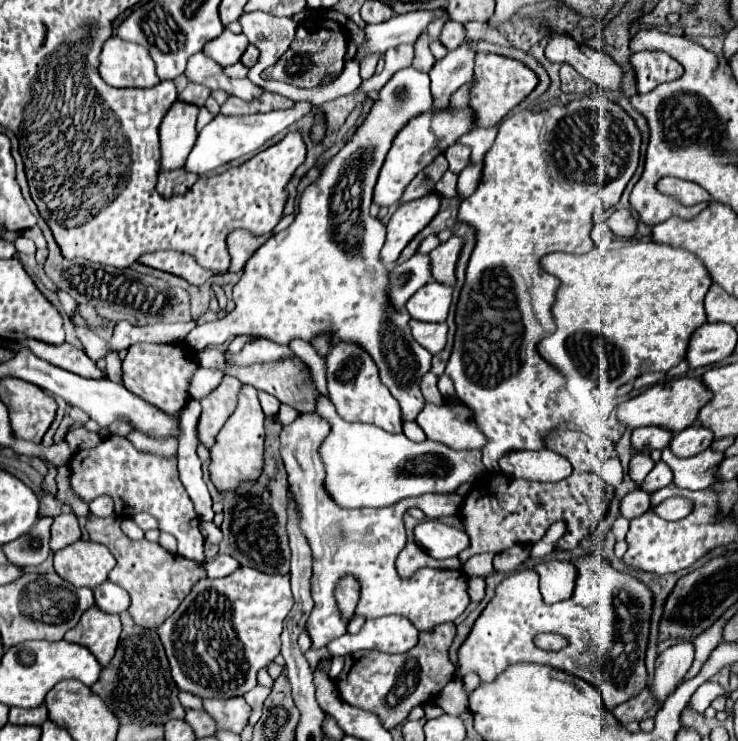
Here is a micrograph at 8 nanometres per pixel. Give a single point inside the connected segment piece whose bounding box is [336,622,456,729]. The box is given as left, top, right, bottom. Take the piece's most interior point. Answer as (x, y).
(390, 686)

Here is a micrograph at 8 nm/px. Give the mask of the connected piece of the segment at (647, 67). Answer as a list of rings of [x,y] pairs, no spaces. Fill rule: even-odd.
[[[642,51],[630,55],[630,65],[636,75],[638,93],[648,93],[656,85],[676,81],[684,71],[678,61],[670,59],[662,51]]]

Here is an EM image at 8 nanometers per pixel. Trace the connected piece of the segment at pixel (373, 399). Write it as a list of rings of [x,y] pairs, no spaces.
[[[340,341],[334,345],[326,357],[326,379],[328,379],[328,399],[336,407],[336,413],[344,421],[358,421],[358,423],[372,423],[388,433],[400,433],[402,421],[400,421],[400,409],[390,391],[382,385],[378,367],[370,353],[362,349],[356,343]]]

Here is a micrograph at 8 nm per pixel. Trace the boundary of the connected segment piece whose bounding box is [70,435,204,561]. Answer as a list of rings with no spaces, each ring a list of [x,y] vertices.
[[[112,435],[110,439],[102,441],[102,445],[98,445],[98,449],[82,451],[82,453],[72,457],[72,461],[70,461],[70,483],[72,483],[72,489],[82,499],[86,499],[88,503],[98,495],[110,495],[114,499],[115,513],[119,517],[129,518],[136,513],[150,513],[152,517],[158,519],[160,531],[166,531],[166,533],[176,537],[178,553],[182,557],[194,559],[194,561],[204,561],[204,537],[200,533],[200,519],[194,511],[194,505],[192,505],[184,485],[178,479],[176,459],[162,459],[162,457],[156,457],[156,455],[142,453],[142,451],[134,449],[124,437]]]

